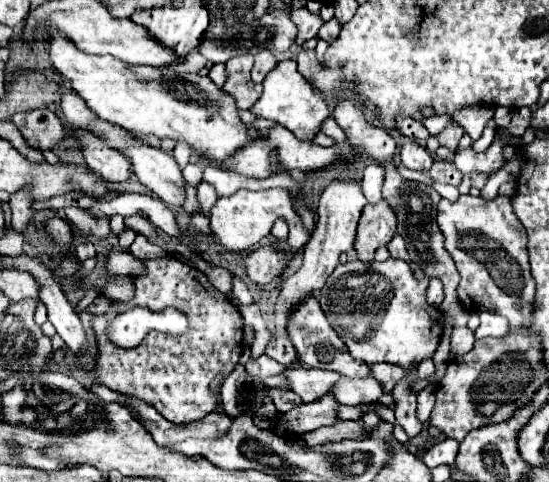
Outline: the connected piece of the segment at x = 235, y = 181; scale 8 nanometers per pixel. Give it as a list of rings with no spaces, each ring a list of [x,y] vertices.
[[[207,166],[203,172],[203,182],[209,182],[211,186],[215,186],[219,196],[231,196],[235,194],[241,184],[239,184],[239,174],[229,172],[229,170],[217,170],[213,166]]]

